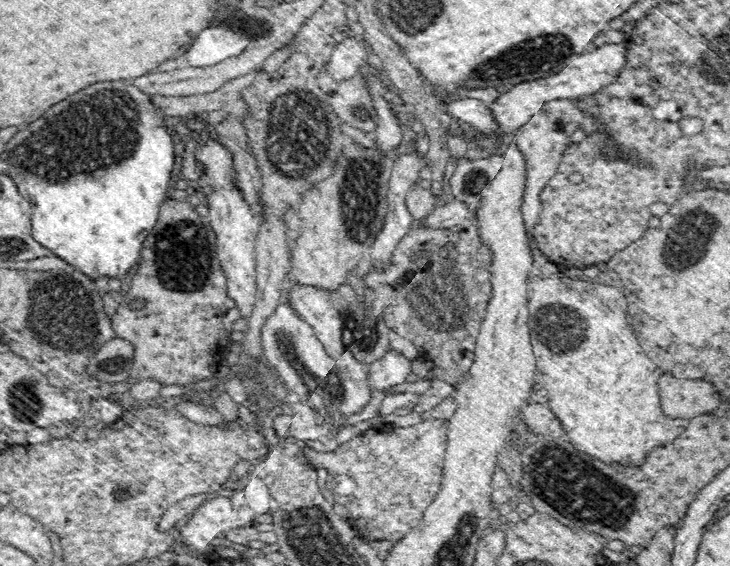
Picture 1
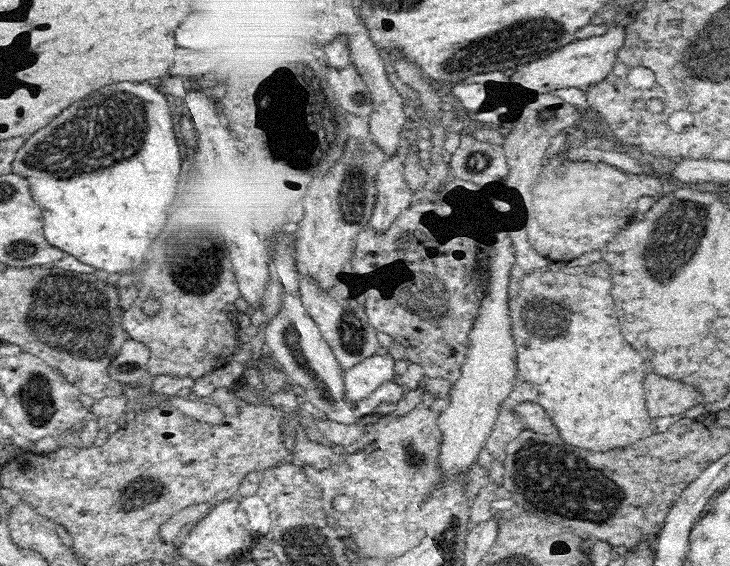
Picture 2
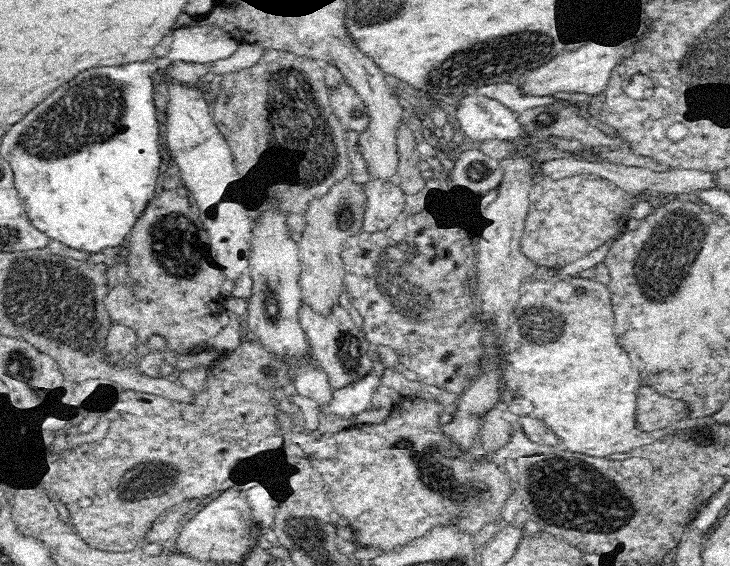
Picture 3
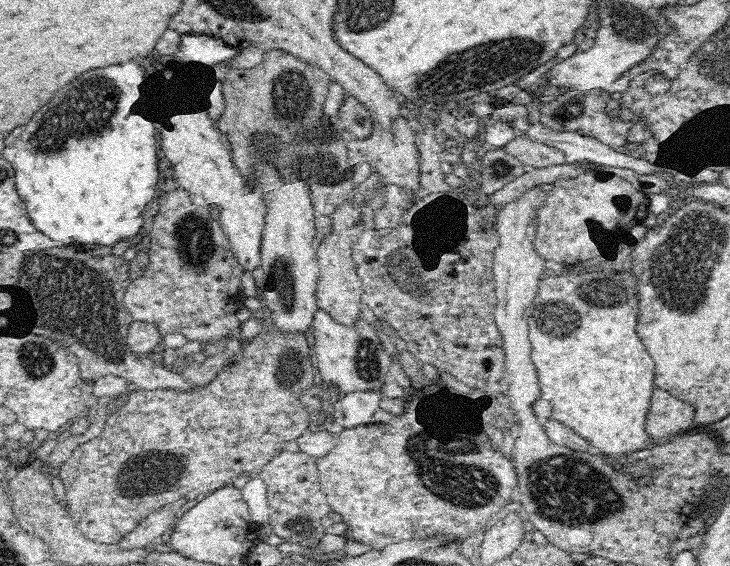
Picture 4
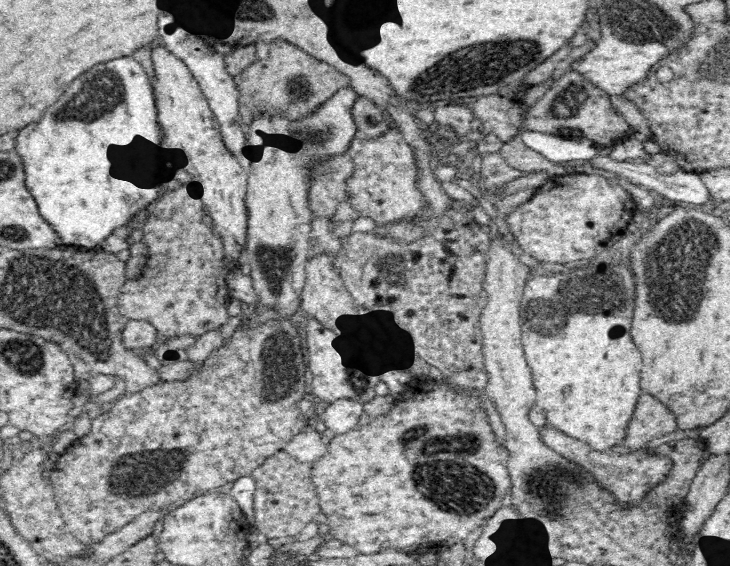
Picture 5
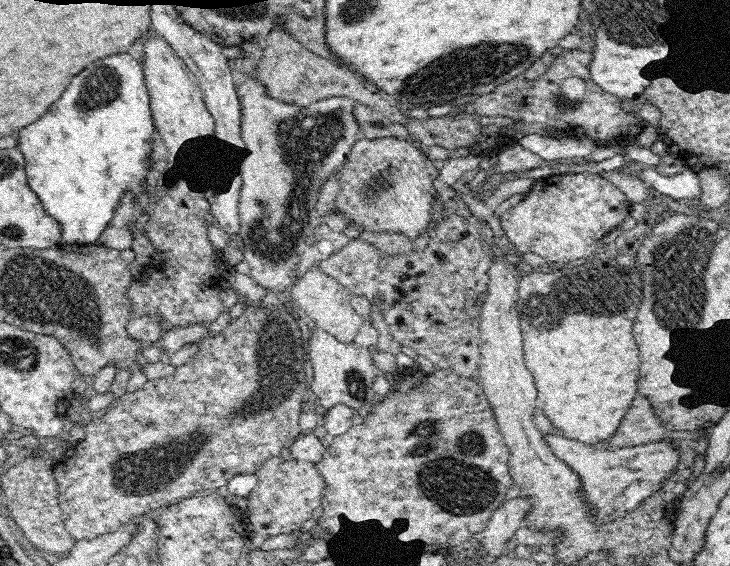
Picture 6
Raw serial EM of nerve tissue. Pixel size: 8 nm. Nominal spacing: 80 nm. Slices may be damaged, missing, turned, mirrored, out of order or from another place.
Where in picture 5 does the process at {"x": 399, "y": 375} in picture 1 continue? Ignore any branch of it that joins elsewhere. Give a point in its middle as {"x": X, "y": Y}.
{"x": 343, "y": 416}

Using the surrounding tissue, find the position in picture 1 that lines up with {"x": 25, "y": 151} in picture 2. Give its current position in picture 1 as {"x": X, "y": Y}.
{"x": 13, "y": 146}

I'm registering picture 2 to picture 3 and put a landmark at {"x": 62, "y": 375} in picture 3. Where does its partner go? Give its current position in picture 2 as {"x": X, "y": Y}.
{"x": 79, "y": 388}

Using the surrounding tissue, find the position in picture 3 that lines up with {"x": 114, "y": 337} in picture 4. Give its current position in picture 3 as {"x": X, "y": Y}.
{"x": 95, "y": 338}

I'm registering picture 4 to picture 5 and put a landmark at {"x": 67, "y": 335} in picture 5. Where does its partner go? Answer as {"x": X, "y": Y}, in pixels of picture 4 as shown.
{"x": 76, "y": 333}

